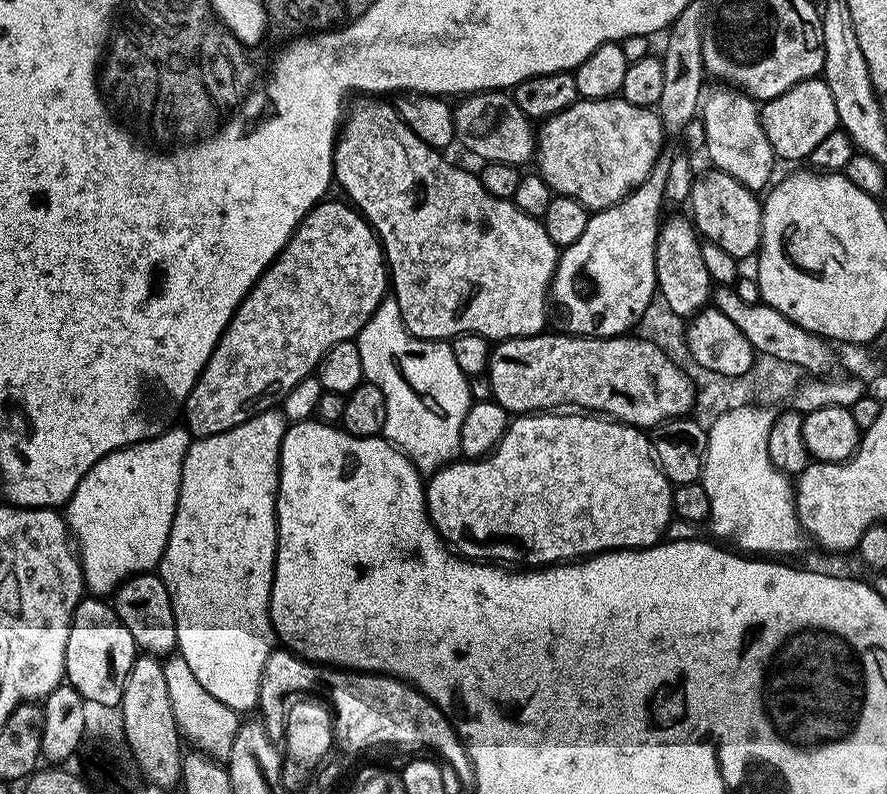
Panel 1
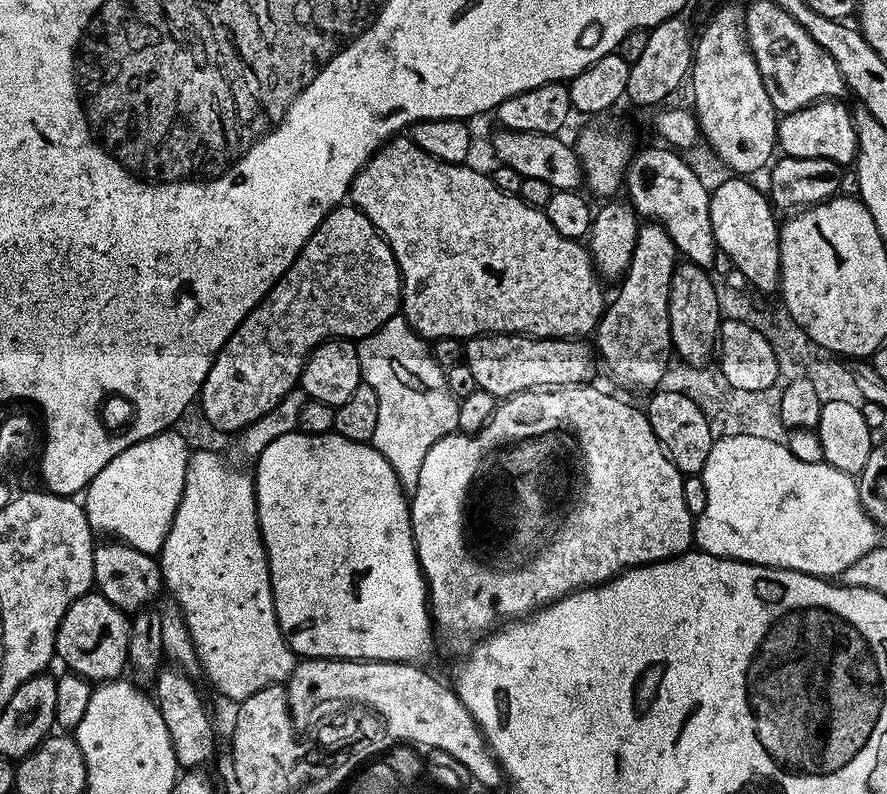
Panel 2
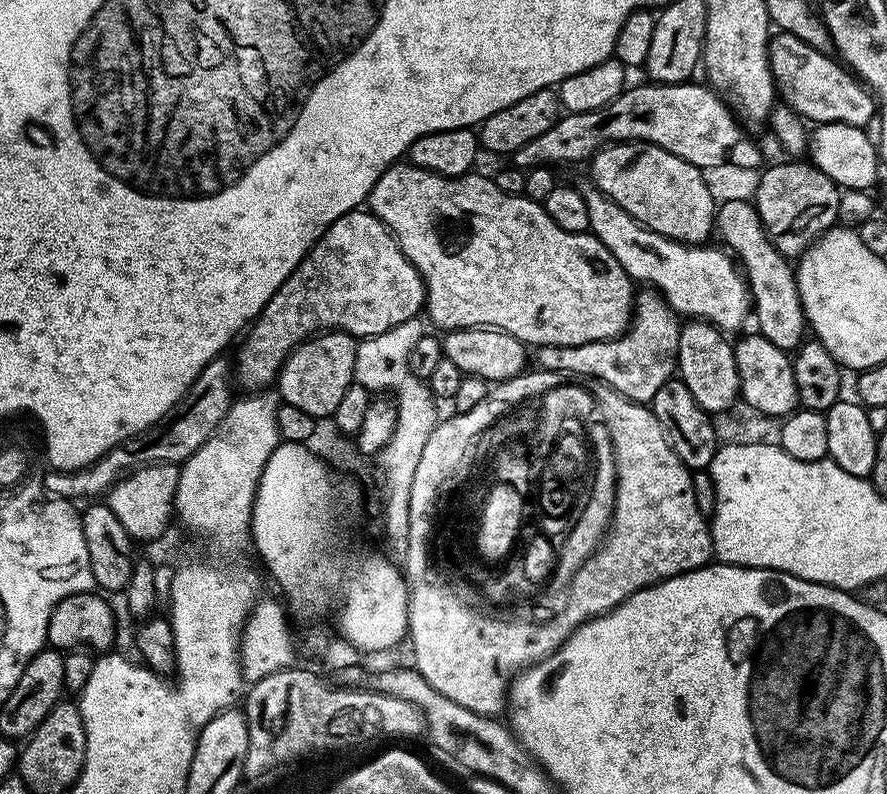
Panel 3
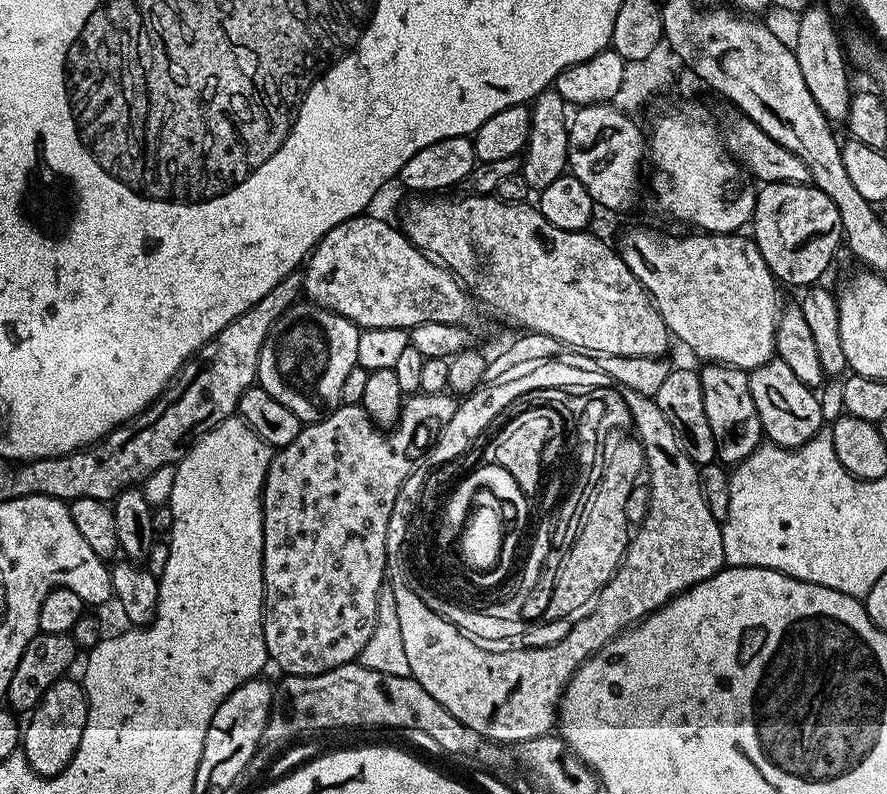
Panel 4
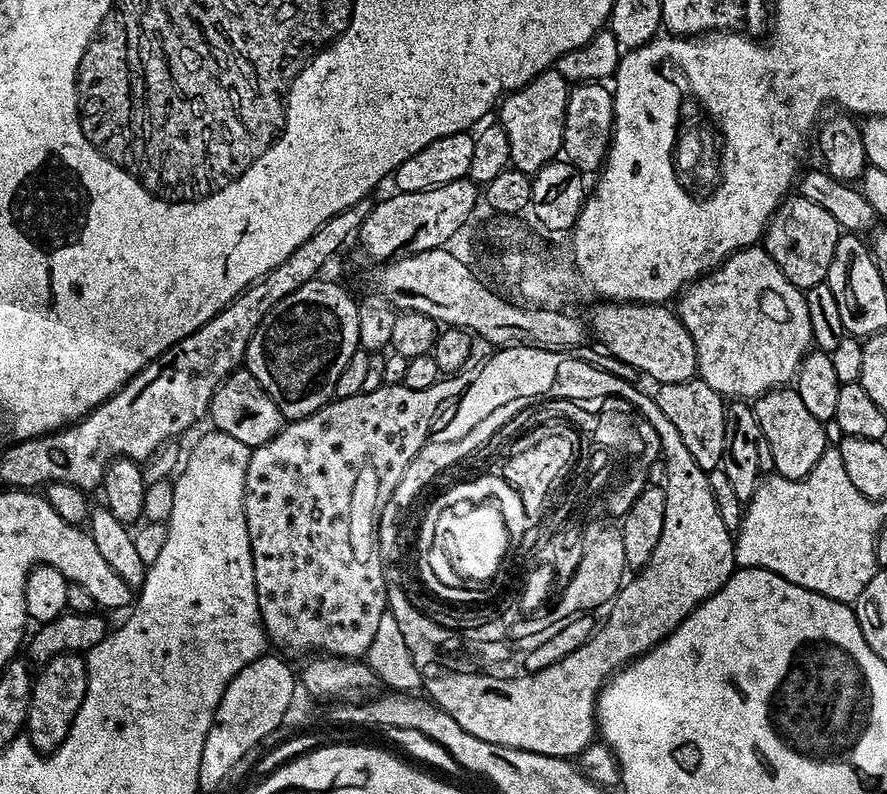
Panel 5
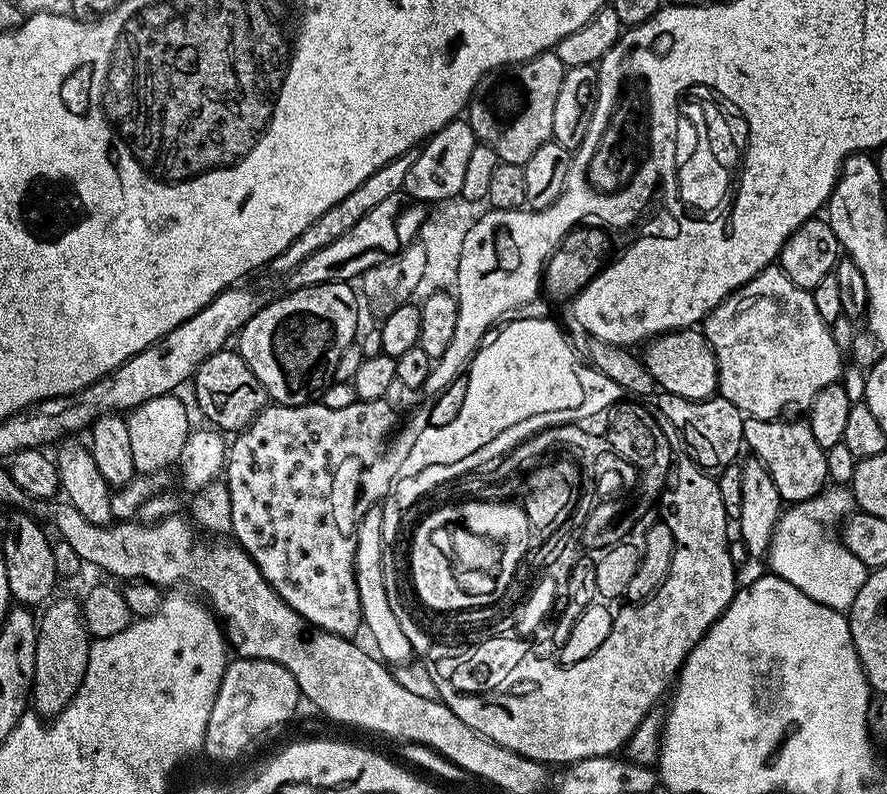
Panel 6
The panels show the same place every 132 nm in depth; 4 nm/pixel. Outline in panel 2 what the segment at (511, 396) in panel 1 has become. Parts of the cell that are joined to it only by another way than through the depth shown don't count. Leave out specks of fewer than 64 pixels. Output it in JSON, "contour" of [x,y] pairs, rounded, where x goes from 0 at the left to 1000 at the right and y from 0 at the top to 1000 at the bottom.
{"contour":[[[557,418],[543,423],[533,423],[523,433],[522,457],[530,461],[530,471],[534,471],[538,489],[548,491],[552,497],[567,501],[585,494],[617,491],[619,489],[637,489],[644,484],[664,482],[674,469],[674,448],[666,432],[654,426],[625,428],[611,423],[592,423],[576,418]]]}

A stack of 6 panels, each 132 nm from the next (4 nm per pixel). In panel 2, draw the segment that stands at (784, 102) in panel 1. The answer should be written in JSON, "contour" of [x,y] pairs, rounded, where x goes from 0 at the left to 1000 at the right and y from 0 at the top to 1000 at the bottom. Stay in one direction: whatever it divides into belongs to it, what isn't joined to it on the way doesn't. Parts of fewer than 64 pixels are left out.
{"contour":[[[946,125],[921,126],[904,139],[883,142],[875,157],[878,190],[895,199],[936,199],[941,207],[959,208],[965,199],[965,154],[947,130]]]}

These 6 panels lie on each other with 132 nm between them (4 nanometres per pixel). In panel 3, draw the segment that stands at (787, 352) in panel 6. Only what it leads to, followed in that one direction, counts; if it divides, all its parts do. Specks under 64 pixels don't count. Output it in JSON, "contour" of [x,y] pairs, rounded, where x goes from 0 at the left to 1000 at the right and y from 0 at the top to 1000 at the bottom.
{"contour":[[[655,230],[653,238],[656,249],[661,249],[667,296],[697,325],[701,340],[706,340],[714,355],[738,363],[768,401],[797,403],[817,421],[835,417],[839,402],[846,398],[843,354],[831,329],[815,311],[798,312],[797,306],[770,307],[751,300],[706,270],[697,254],[681,247],[671,232]]]}

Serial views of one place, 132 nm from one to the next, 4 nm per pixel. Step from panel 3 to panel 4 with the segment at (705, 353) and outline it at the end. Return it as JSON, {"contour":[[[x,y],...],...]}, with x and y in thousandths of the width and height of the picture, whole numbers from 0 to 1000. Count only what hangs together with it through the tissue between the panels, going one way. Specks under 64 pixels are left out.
{"contour":[[[802,456],[795,457],[788,465],[789,480],[791,481],[791,506],[796,510],[796,526],[800,530],[800,542],[805,547],[805,557],[807,558],[807,579],[817,587],[829,587],[837,583],[842,574],[850,572],[850,567],[856,564],[859,555],[862,553],[861,538],[855,526],[855,511],[850,511],[850,501],[846,496],[846,481],[843,480],[843,469],[837,463],[823,463],[817,458],[805,458]]]}

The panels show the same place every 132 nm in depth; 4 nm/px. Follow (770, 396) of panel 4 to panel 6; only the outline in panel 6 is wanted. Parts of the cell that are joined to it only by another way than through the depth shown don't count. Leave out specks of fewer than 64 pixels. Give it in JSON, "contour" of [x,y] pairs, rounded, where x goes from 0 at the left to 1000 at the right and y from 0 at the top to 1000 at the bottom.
{"contour":[[[842,525],[839,531],[839,559],[849,576],[864,587],[868,602],[873,602],[873,612],[877,612],[880,631],[890,636],[903,635],[924,623],[933,605],[935,571],[913,547],[913,537],[905,529],[860,529]]]}

